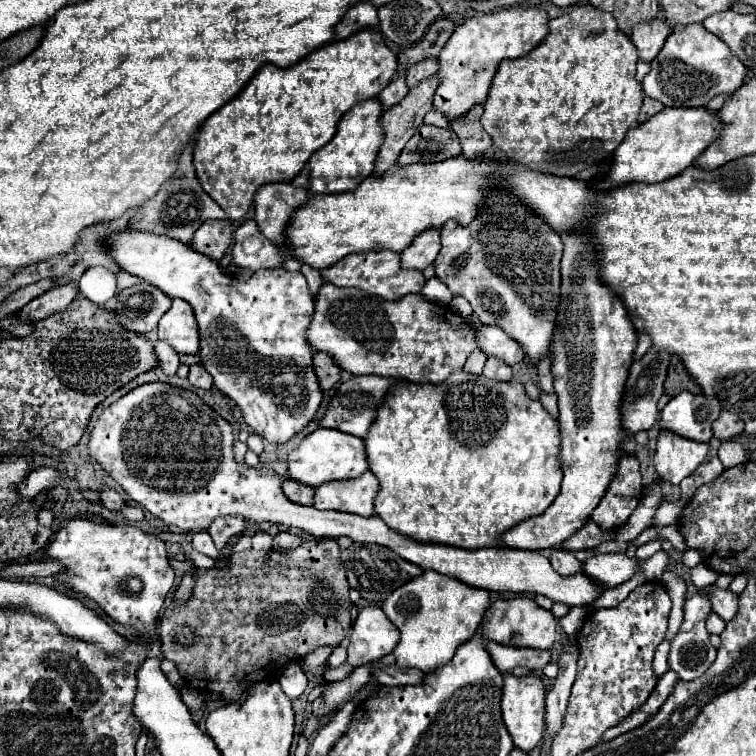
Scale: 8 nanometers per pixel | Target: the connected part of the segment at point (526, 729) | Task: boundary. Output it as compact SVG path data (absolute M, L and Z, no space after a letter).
M506 674L504 676L502 718L516 748L530 752L534 746L538 746L544 732L544 710L546 710L546 686L540 676L536 674L526 674L526 676Z

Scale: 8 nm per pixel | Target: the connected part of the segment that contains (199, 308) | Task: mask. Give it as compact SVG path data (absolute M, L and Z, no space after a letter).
M122 232L118 236L110 236L106 244L114 260L126 272L154 284L168 298L182 298L192 306L200 330L198 356L202 358L204 368L212 374L214 386L238 404L244 422L252 428L254 434L262 436L270 444L286 444L312 422L324 394L312 364L314 350L306 340L306 332L314 314L314 300L302 272L268 268L254 272L248 282L240 282L224 272L218 266L218 260L202 256L190 246L178 240L170 240L166 236L150 236L146 232Z

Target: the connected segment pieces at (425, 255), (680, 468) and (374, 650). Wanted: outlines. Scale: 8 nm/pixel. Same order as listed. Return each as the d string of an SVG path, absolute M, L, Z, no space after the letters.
M440 230L422 232L422 236L414 238L414 244L402 252L402 268L408 270L424 270L430 266L440 252Z
M666 432L658 436L654 450L654 468L662 480L680 484L706 460L706 454L708 444L698 444Z
M368 604L358 610L354 620L346 664L358 668L374 662L390 654L394 644L398 644L398 628L394 628L378 604Z

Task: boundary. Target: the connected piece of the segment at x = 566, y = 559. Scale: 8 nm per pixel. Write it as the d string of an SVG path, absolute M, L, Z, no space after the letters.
M558 550L552 552L550 562L552 562L552 568L560 576L574 576L574 574L582 572L582 566L584 566L584 562L580 562L574 554L570 554L570 552L558 552Z

